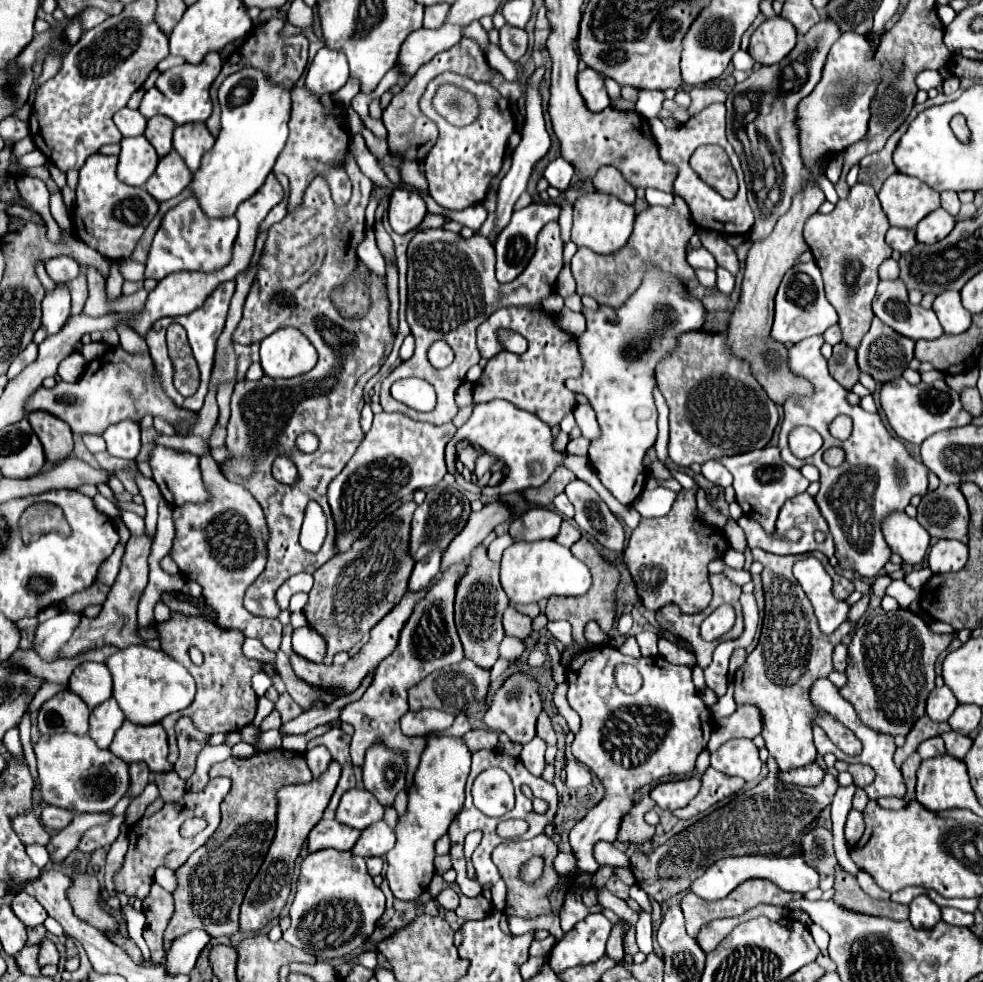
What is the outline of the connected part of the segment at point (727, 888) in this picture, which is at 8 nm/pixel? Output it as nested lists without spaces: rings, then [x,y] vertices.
[[[732,857],[732,859],[724,859],[720,863],[714,863],[700,879],[696,879],[692,883],[692,893],[696,893],[698,897],[706,899],[706,901],[718,901],[722,897],[726,897],[728,893],[732,893],[740,883],[748,881],[748,879],[768,879],[772,883],[776,883],[782,891],[788,893],[806,893],[810,889],[818,887],[820,875],[816,869],[808,867],[804,863],[804,859],[800,857]]]

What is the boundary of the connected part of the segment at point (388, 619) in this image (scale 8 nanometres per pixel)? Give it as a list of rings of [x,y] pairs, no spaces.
[[[406,591],[404,599],[400,601],[400,605],[396,605],[372,631],[370,631],[370,639],[368,643],[356,653],[350,657],[350,661],[346,665],[318,665],[318,663],[312,663],[312,661],[306,661],[306,659],[300,659],[296,653],[290,657],[290,663],[292,663],[292,669],[294,673],[298,675],[298,679],[306,681],[308,685],[316,687],[316,689],[326,689],[326,691],[332,691],[336,695],[348,695],[352,693],[356,687],[360,687],[364,675],[368,675],[368,671],[374,671],[378,667],[378,663],[394,651],[396,643],[398,643],[398,635],[404,627],[404,623],[408,621],[408,615],[412,613],[412,607],[418,603],[418,599],[424,597],[424,591],[418,591],[416,595],[412,595],[412,591]]]

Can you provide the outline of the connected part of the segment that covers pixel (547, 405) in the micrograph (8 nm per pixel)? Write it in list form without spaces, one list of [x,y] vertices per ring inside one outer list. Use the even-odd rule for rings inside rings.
[[[506,307],[492,313],[476,333],[477,347],[483,358],[488,359],[480,381],[474,385],[473,400],[476,403],[492,401],[492,399],[506,399],[516,407],[538,415],[546,425],[554,427],[574,411],[576,407],[576,393],[564,387],[564,379],[580,377],[582,373],[582,357],[578,351],[576,337],[556,325],[554,315],[544,311],[544,307]],[[498,329],[514,329],[526,337],[528,349],[522,355],[514,353],[500,353],[502,345],[498,343]]]

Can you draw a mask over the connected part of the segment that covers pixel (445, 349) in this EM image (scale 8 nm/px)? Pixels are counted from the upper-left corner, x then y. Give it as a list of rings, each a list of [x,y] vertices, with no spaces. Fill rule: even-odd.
[[[436,341],[436,343],[432,343],[432,347],[428,349],[428,359],[430,359],[430,363],[432,363],[436,369],[444,369],[444,367],[448,367],[448,365],[452,363],[454,353],[452,353],[452,349],[450,349],[444,341]]]

